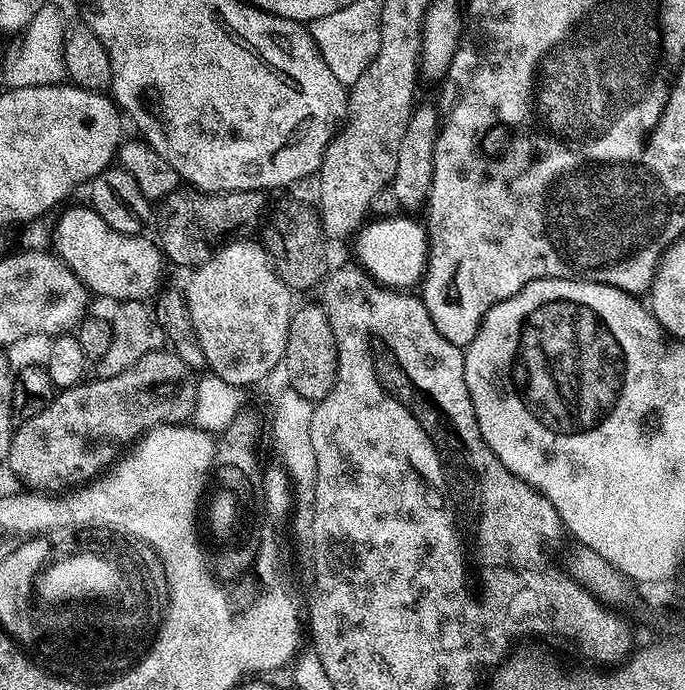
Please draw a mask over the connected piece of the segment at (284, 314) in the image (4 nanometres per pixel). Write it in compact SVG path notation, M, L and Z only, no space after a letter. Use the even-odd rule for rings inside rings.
M233 239L189 276L188 309L211 375L242 389L262 383L281 367L294 311L293 289L282 282L263 243Z

